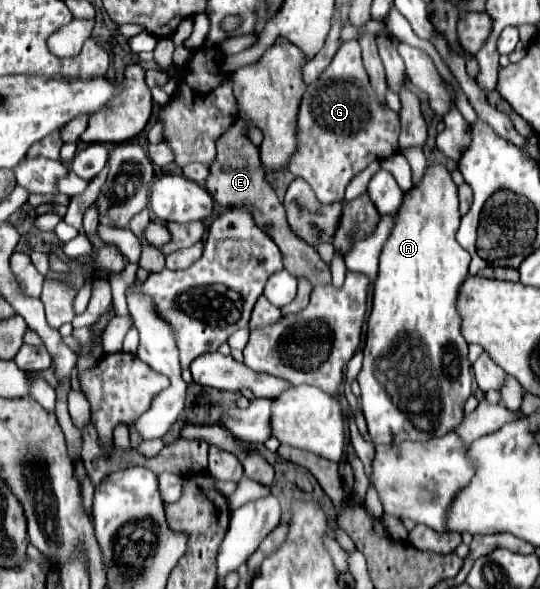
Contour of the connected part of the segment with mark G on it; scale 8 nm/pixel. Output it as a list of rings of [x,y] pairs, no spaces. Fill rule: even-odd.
[[[358,41],[344,43],[320,79],[306,87],[298,127],[300,147],[288,163],[288,171],[304,179],[324,205],[342,201],[344,189],[356,173],[364,171],[372,161],[388,159],[398,151],[398,115],[378,103],[362,65]]]

